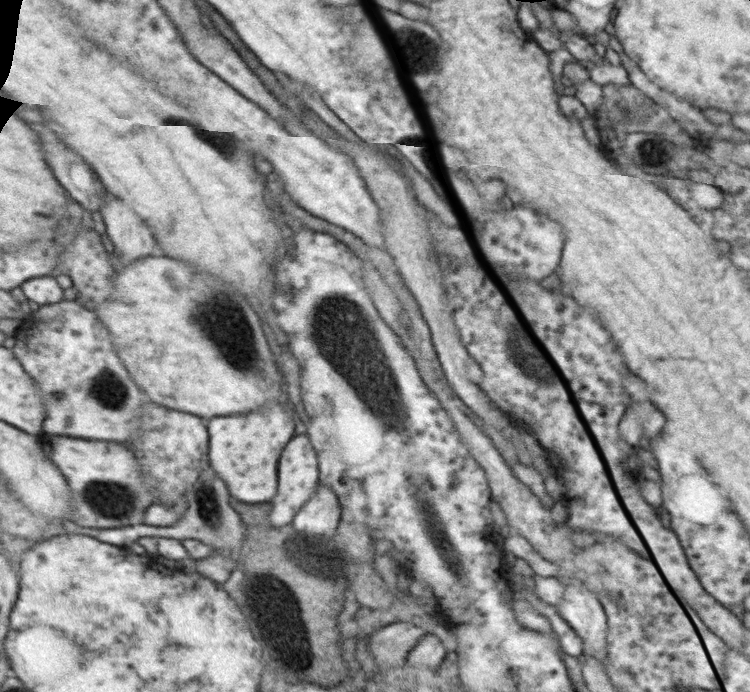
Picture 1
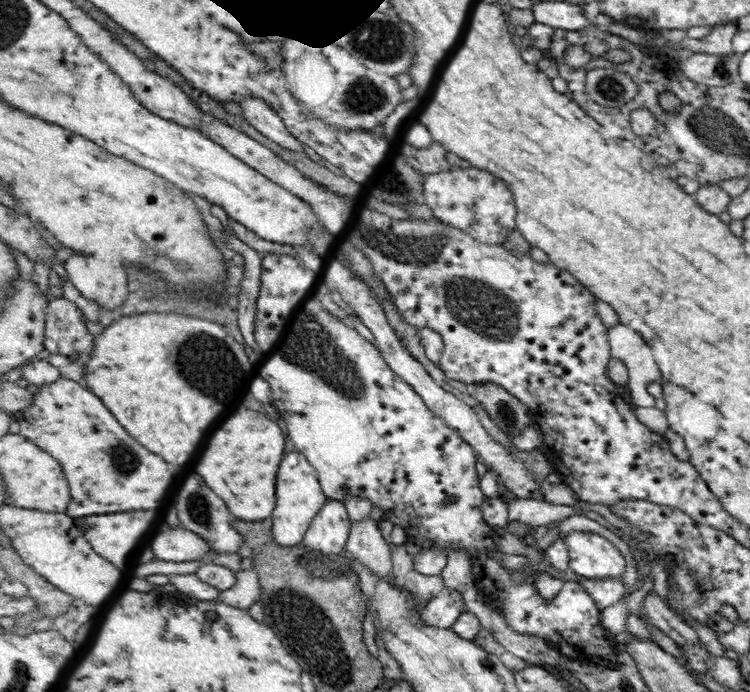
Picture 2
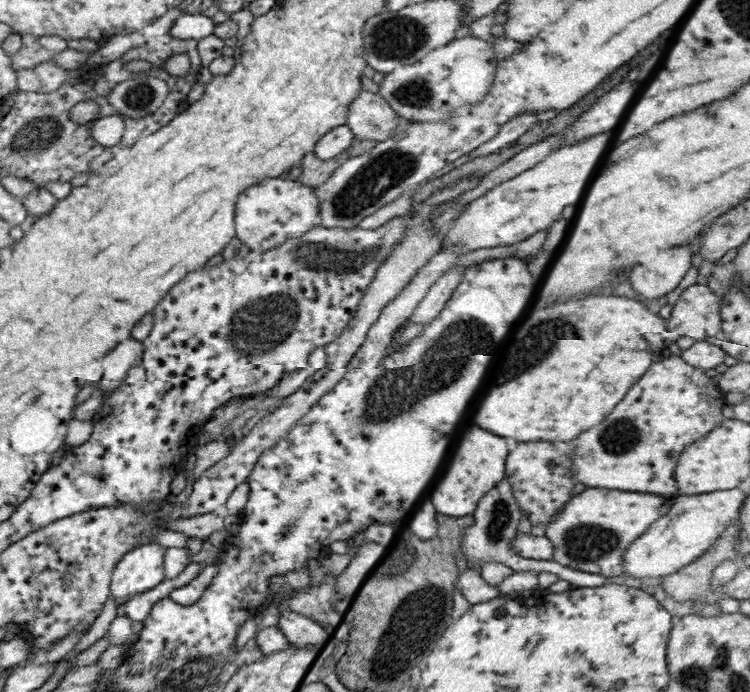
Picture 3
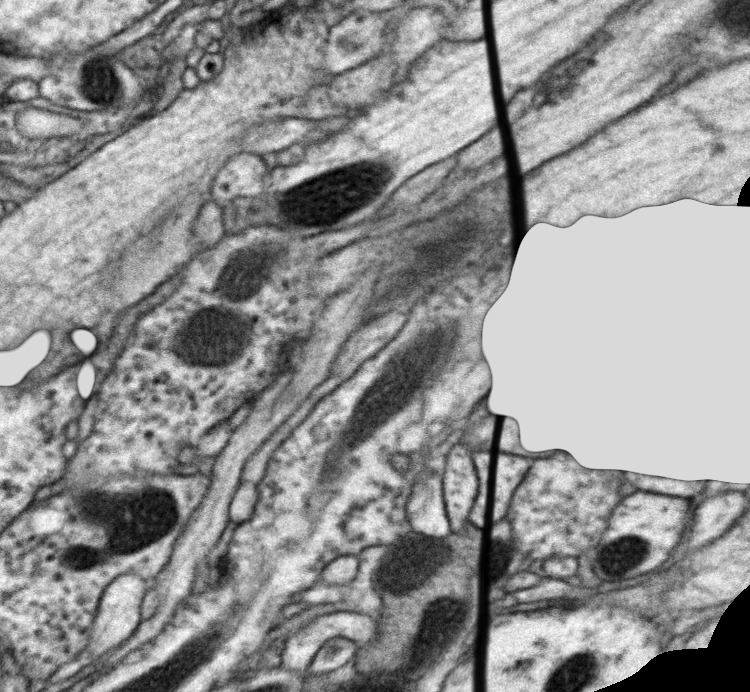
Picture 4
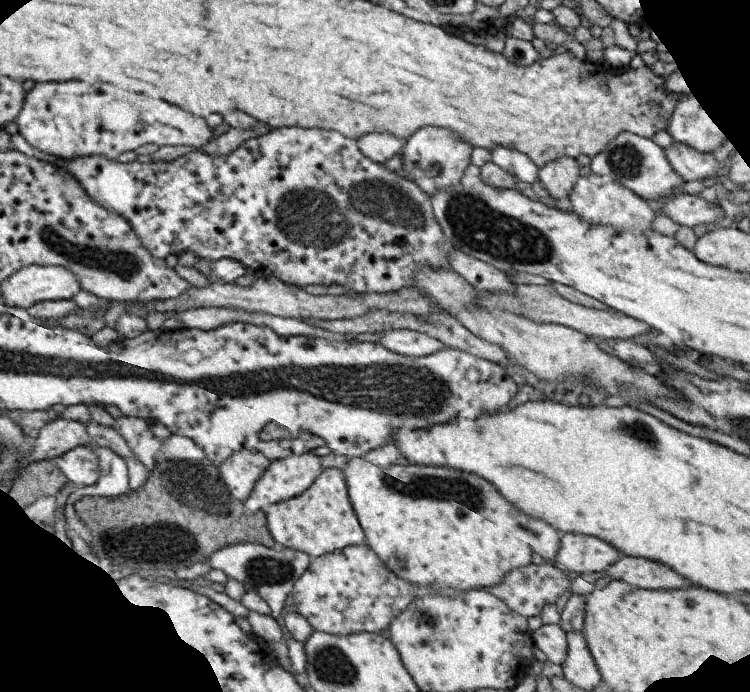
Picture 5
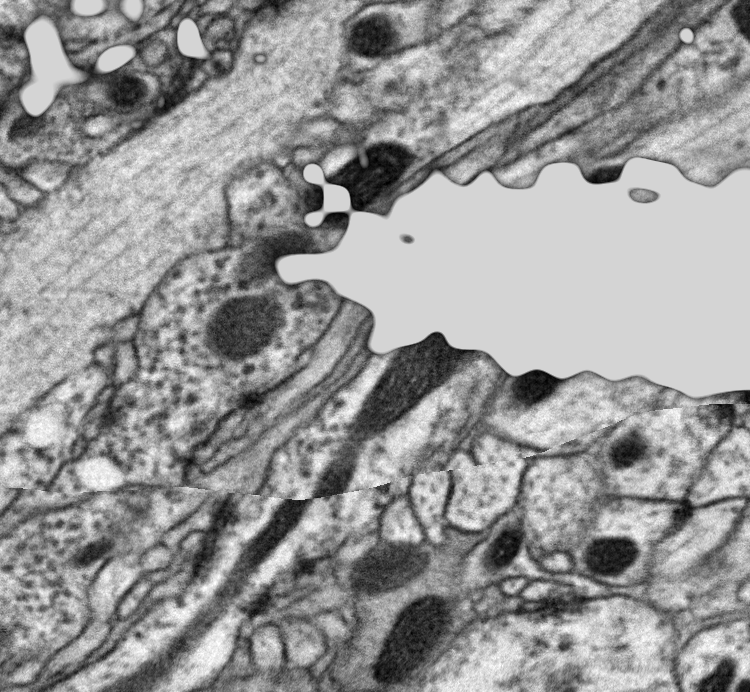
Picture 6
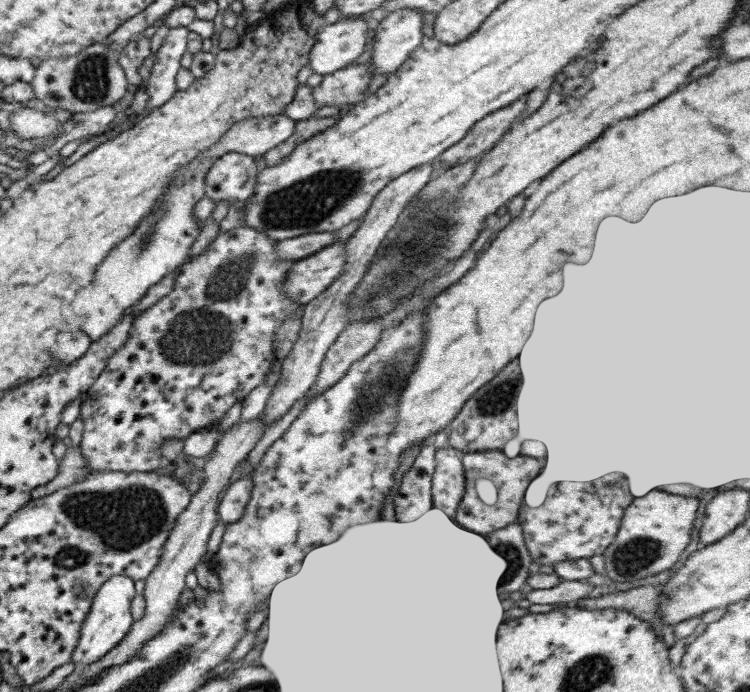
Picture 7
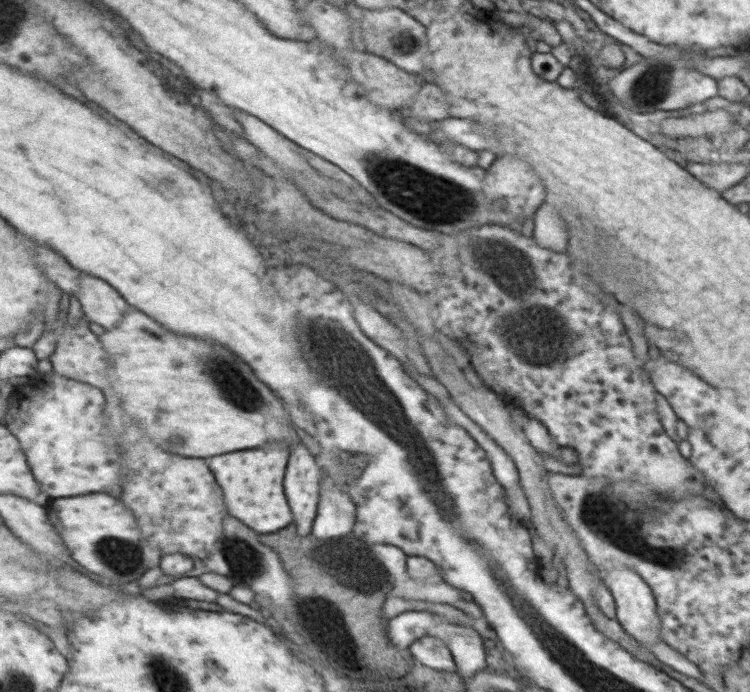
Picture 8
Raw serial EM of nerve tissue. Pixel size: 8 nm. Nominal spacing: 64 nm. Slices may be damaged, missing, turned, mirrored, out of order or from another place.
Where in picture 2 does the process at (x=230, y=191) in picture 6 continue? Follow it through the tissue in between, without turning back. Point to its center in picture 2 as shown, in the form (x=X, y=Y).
(x=474, y=199)

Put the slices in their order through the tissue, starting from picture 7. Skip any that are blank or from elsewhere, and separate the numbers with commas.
7, 4, 8, 5, 6, 1, 3, 2

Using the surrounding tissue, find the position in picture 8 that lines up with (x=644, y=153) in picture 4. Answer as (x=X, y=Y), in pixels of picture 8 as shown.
(x=90, y=153)

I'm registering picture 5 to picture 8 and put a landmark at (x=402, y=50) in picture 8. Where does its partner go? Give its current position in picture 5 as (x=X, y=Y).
(x=615, y=162)

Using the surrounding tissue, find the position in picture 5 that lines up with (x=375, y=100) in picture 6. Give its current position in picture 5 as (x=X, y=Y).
(x=580, y=203)

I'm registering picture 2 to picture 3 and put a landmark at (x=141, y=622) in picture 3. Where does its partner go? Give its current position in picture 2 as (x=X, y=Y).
(x=600, y=612)

